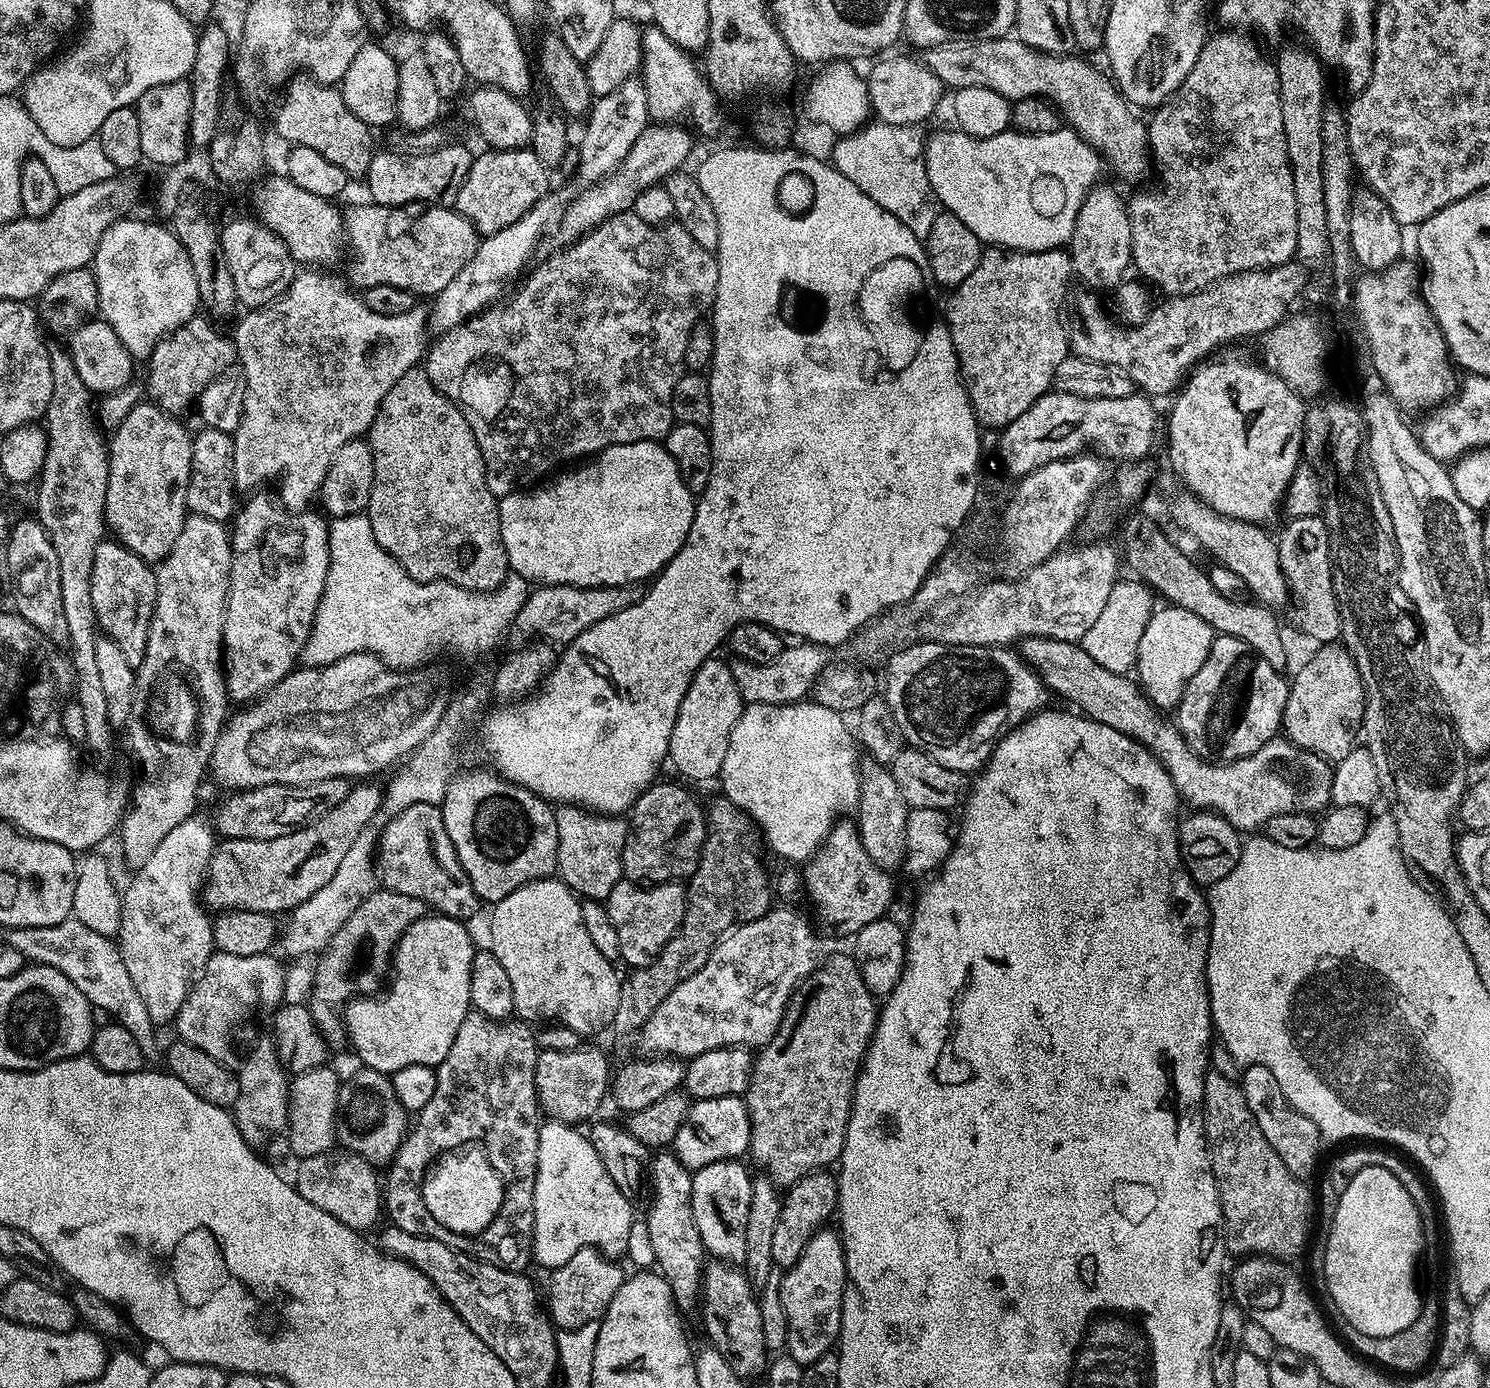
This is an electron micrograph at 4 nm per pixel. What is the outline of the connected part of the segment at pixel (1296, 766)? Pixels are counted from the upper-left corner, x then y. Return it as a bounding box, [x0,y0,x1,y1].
[1018,636,1333,834]

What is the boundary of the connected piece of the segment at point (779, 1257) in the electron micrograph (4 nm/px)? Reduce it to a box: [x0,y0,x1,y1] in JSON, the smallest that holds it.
[770,1170,838,1270]

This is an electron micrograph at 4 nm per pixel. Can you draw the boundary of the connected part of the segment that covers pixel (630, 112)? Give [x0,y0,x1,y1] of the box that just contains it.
[575,78,649,186]

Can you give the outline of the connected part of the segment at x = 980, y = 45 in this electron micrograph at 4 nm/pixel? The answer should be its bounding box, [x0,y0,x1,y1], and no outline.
[922,35,1150,180]

